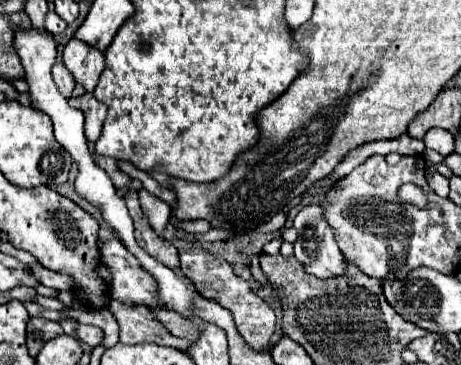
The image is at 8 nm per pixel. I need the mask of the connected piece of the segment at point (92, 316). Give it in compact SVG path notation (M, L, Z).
M66 308L66 312L70 312L74 316L74 320L78 320L82 324L94 324L94 326L102 328L102 332L104 332L102 344L106 348L110 348L118 342L118 324L116 324L116 320L108 308L104 308L104 310L82 310L80 314L72 308Z

